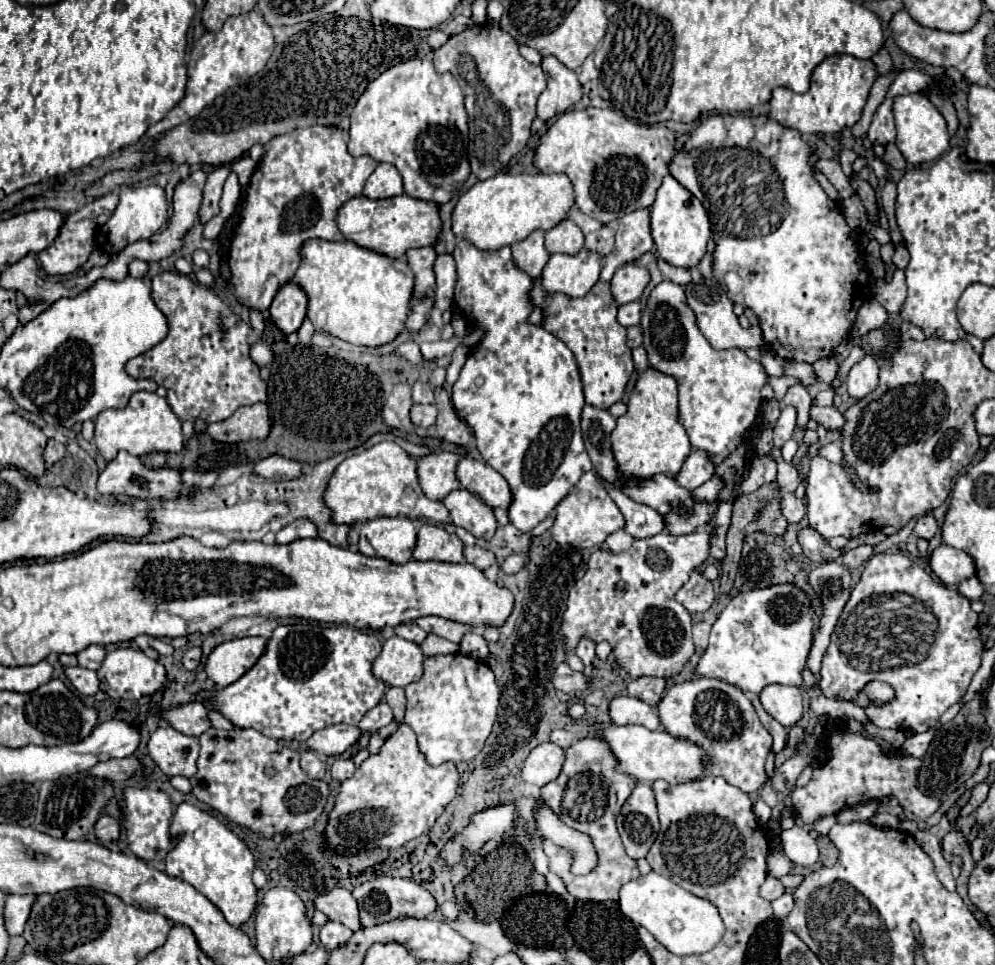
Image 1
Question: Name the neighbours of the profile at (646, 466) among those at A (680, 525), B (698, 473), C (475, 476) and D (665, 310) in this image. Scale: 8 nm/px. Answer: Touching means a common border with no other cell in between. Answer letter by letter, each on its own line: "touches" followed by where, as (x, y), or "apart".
A: touches (648, 479)
B: touches (682, 464)
C: apart
D: touches (677, 403)

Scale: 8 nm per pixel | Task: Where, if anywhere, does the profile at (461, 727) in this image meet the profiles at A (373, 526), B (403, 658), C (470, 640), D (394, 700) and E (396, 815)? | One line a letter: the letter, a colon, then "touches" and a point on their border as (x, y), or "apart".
A: apart
B: touches (419, 677)
C: touches (470, 657)
D: touches (405, 704)
E: touches (420, 750)

